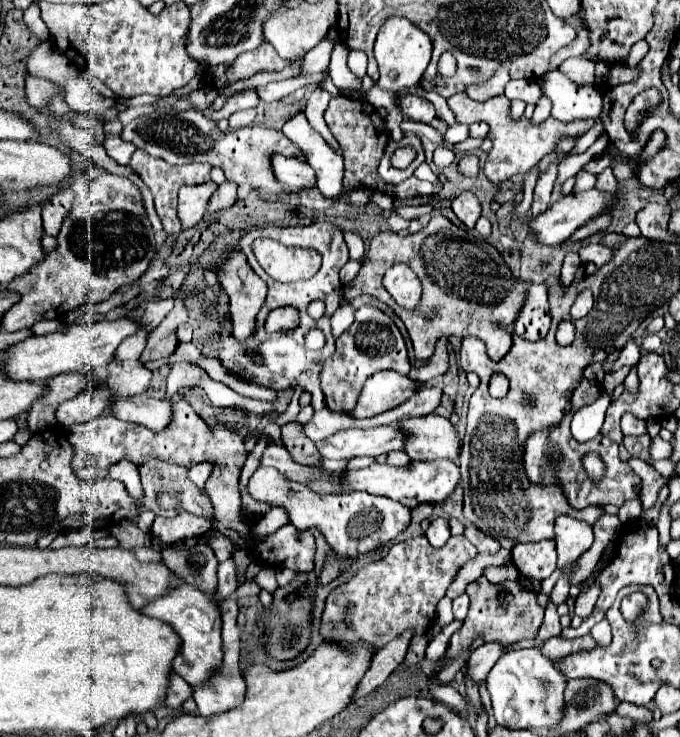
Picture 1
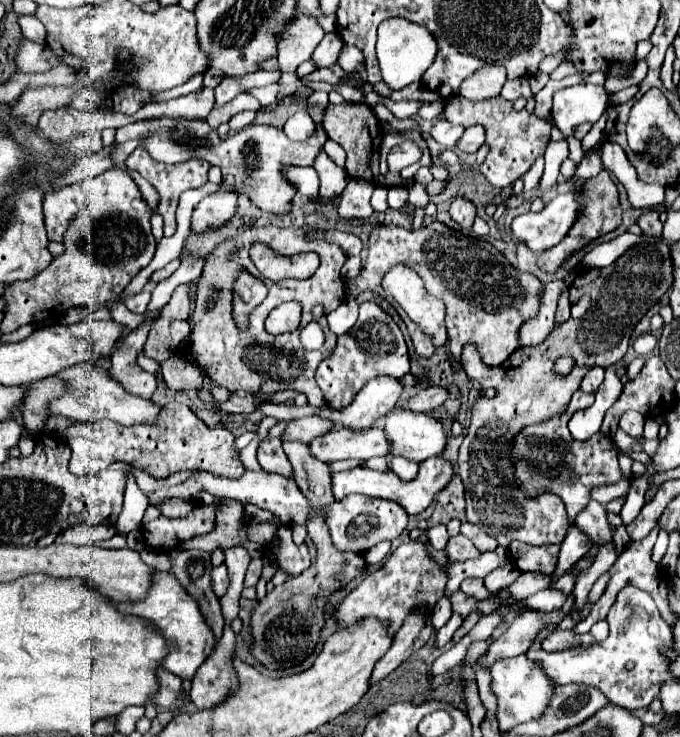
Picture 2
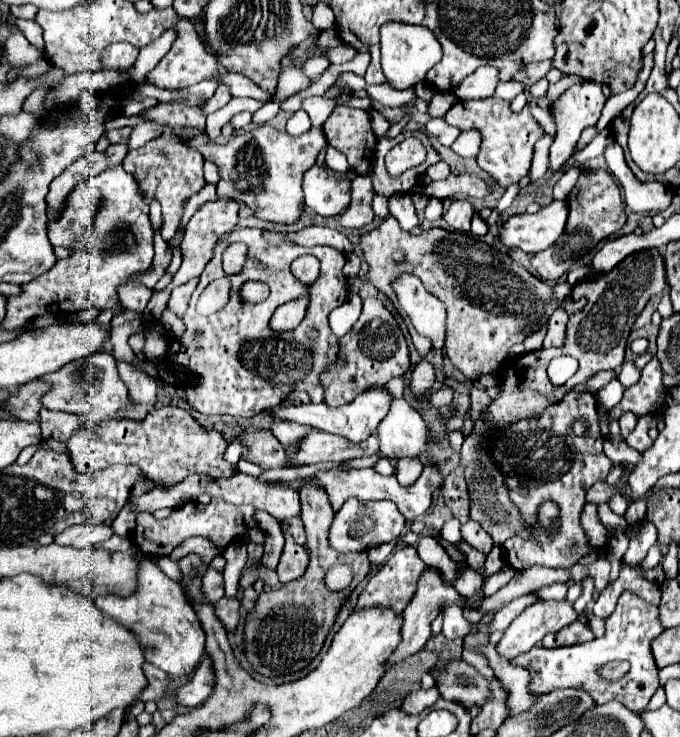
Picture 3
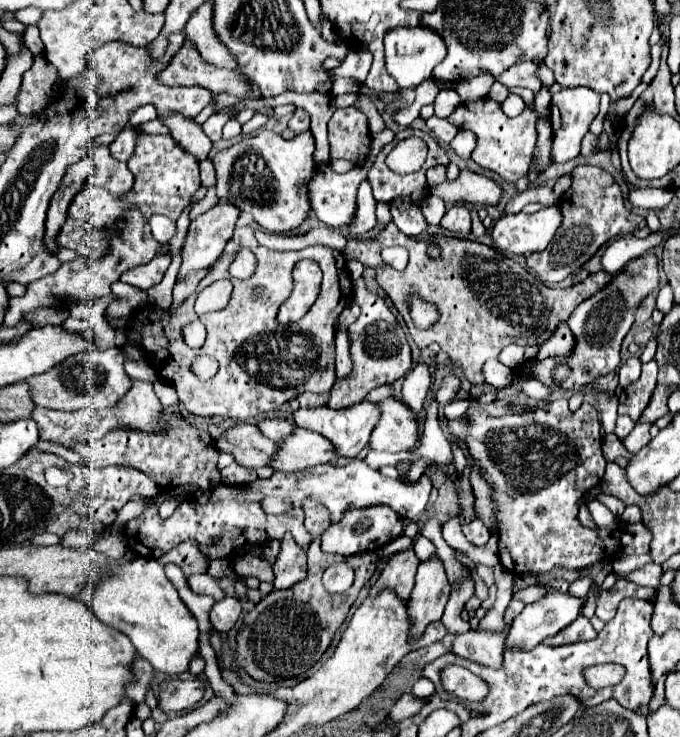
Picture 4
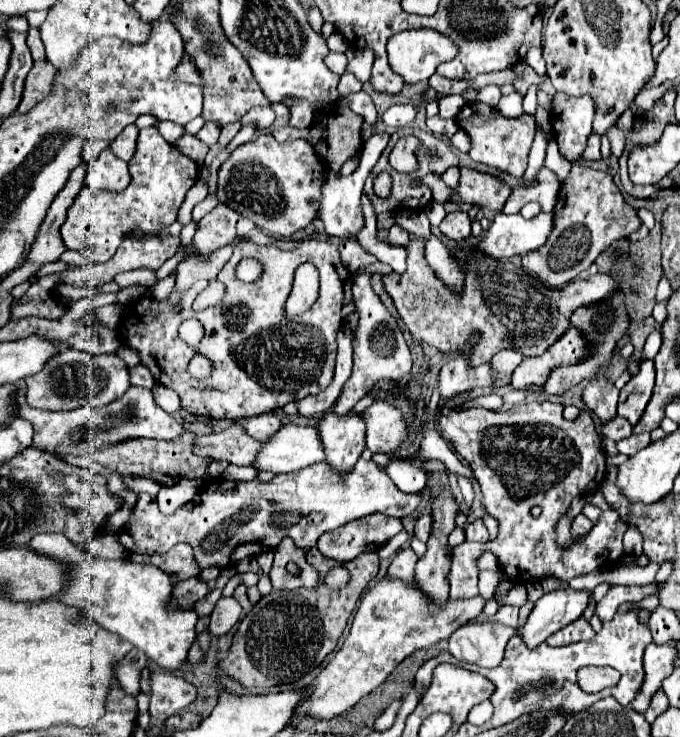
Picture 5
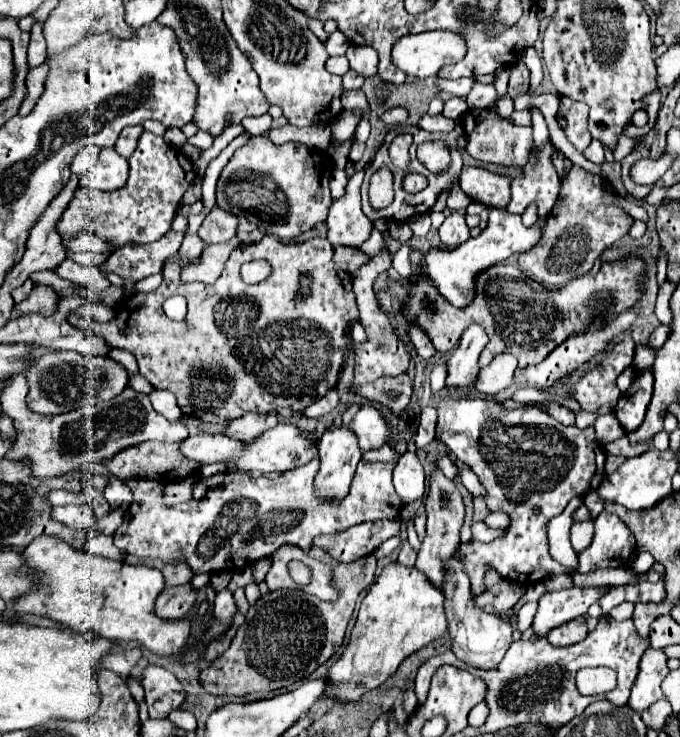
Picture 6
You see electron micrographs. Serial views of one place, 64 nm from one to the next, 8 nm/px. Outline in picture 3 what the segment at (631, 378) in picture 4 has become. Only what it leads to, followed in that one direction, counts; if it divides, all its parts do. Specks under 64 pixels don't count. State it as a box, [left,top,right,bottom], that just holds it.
[617,360,641,387]

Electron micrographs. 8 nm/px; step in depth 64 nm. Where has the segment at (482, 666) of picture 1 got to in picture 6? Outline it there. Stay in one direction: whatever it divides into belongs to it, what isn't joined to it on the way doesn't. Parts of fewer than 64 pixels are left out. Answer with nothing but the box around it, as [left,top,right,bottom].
[532,588,606,638]

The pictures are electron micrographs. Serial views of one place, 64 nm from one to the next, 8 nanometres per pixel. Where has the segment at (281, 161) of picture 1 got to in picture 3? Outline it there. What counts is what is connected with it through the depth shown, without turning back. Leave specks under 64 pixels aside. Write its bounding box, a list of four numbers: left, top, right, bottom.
[302,166,356,216]

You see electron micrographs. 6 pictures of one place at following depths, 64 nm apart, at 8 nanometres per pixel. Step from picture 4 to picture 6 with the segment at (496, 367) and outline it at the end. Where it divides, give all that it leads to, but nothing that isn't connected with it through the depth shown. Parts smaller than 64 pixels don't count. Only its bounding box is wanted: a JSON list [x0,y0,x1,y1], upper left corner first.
[446,326,488,388]

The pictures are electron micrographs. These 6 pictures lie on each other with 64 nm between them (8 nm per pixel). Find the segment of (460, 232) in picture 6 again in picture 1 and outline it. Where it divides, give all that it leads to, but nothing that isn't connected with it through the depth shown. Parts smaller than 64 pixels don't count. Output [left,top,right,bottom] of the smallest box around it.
[452,192,482,228]

